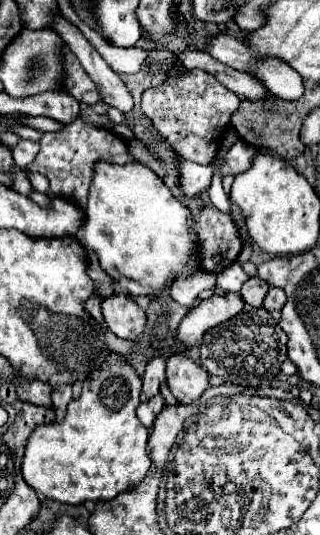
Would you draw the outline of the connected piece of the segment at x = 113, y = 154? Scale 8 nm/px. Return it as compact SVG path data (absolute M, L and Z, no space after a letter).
M80 114L62 126L58 132L42 134L40 138L40 152L34 158L34 162L28 166L28 172L40 172L50 180L50 192L54 196L68 198L76 202L78 206L86 208L88 198L88 186L94 174L94 164L98 160L106 160L112 164L128 164L132 162L132 154L128 152L124 140L116 136L112 130L94 126L92 122L84 120Z

